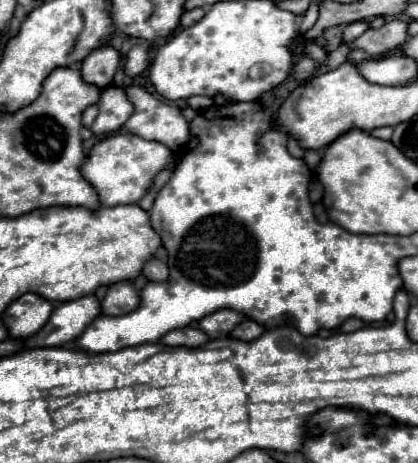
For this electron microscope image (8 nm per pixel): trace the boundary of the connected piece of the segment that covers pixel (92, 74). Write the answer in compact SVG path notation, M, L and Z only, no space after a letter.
M113 46L97 48L95 52L91 52L91 56L87 56L87 60L83 60L81 76L85 82L95 84L99 88L113 86L119 60L121 60L121 54Z

